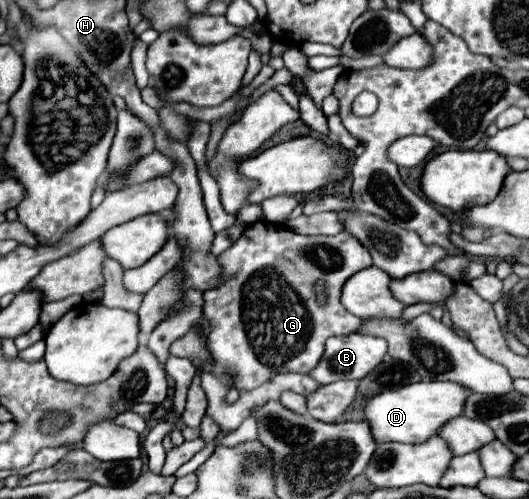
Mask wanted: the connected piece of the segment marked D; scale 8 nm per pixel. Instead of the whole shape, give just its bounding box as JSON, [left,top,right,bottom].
[364,382,470,444]

